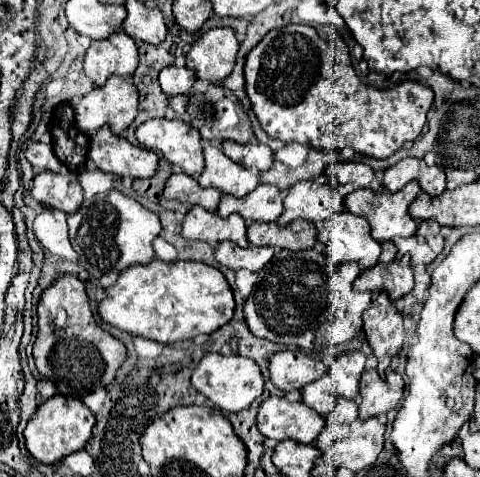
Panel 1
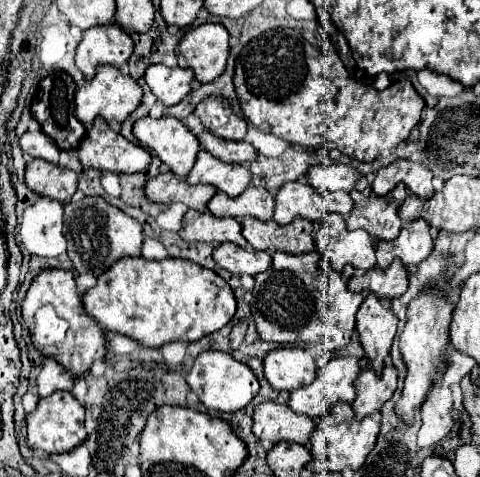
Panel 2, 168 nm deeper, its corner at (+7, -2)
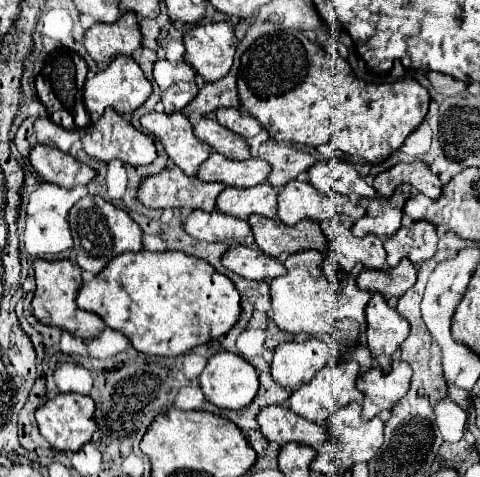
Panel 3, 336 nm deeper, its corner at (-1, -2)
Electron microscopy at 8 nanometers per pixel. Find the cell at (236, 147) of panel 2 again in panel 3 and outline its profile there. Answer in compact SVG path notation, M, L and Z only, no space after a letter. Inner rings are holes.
M200 119L200 123L194 125L194 133L200 137L200 141L208 143L214 151L226 155L232 161L250 159L250 149L244 137L228 131L216 123L216 119Z

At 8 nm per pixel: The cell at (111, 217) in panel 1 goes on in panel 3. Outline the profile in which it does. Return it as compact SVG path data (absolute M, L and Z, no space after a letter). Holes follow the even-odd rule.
M98 195L82 197L70 211L70 229L74 237L76 263L90 273L100 273L116 255L126 251L142 251L142 229L130 215Z

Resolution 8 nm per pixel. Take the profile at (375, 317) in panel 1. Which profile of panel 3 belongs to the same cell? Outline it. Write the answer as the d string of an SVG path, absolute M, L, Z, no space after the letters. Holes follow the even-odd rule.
M374 295L366 307L368 321L368 347L372 351L374 361L388 371L392 363L392 355L410 333L410 323L398 315L396 309L386 305L382 295Z

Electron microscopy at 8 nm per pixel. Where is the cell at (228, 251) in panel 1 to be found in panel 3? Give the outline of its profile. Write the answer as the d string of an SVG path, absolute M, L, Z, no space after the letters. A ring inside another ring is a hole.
M244 245L230 247L222 255L222 265L242 275L244 279L254 279L254 281L272 281L274 277L286 273L286 267L278 259Z

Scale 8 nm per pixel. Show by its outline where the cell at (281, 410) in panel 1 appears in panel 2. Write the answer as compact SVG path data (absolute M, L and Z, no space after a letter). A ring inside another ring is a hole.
M264 401L254 409L254 435L272 443L292 441L300 445L310 443L314 421L306 415L294 413L288 405Z

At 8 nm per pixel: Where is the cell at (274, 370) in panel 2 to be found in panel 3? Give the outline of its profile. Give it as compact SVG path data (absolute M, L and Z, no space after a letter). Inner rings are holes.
M320 339L290 341L274 349L272 377L282 387L296 391L314 379L314 375L327 365L330 347Z

